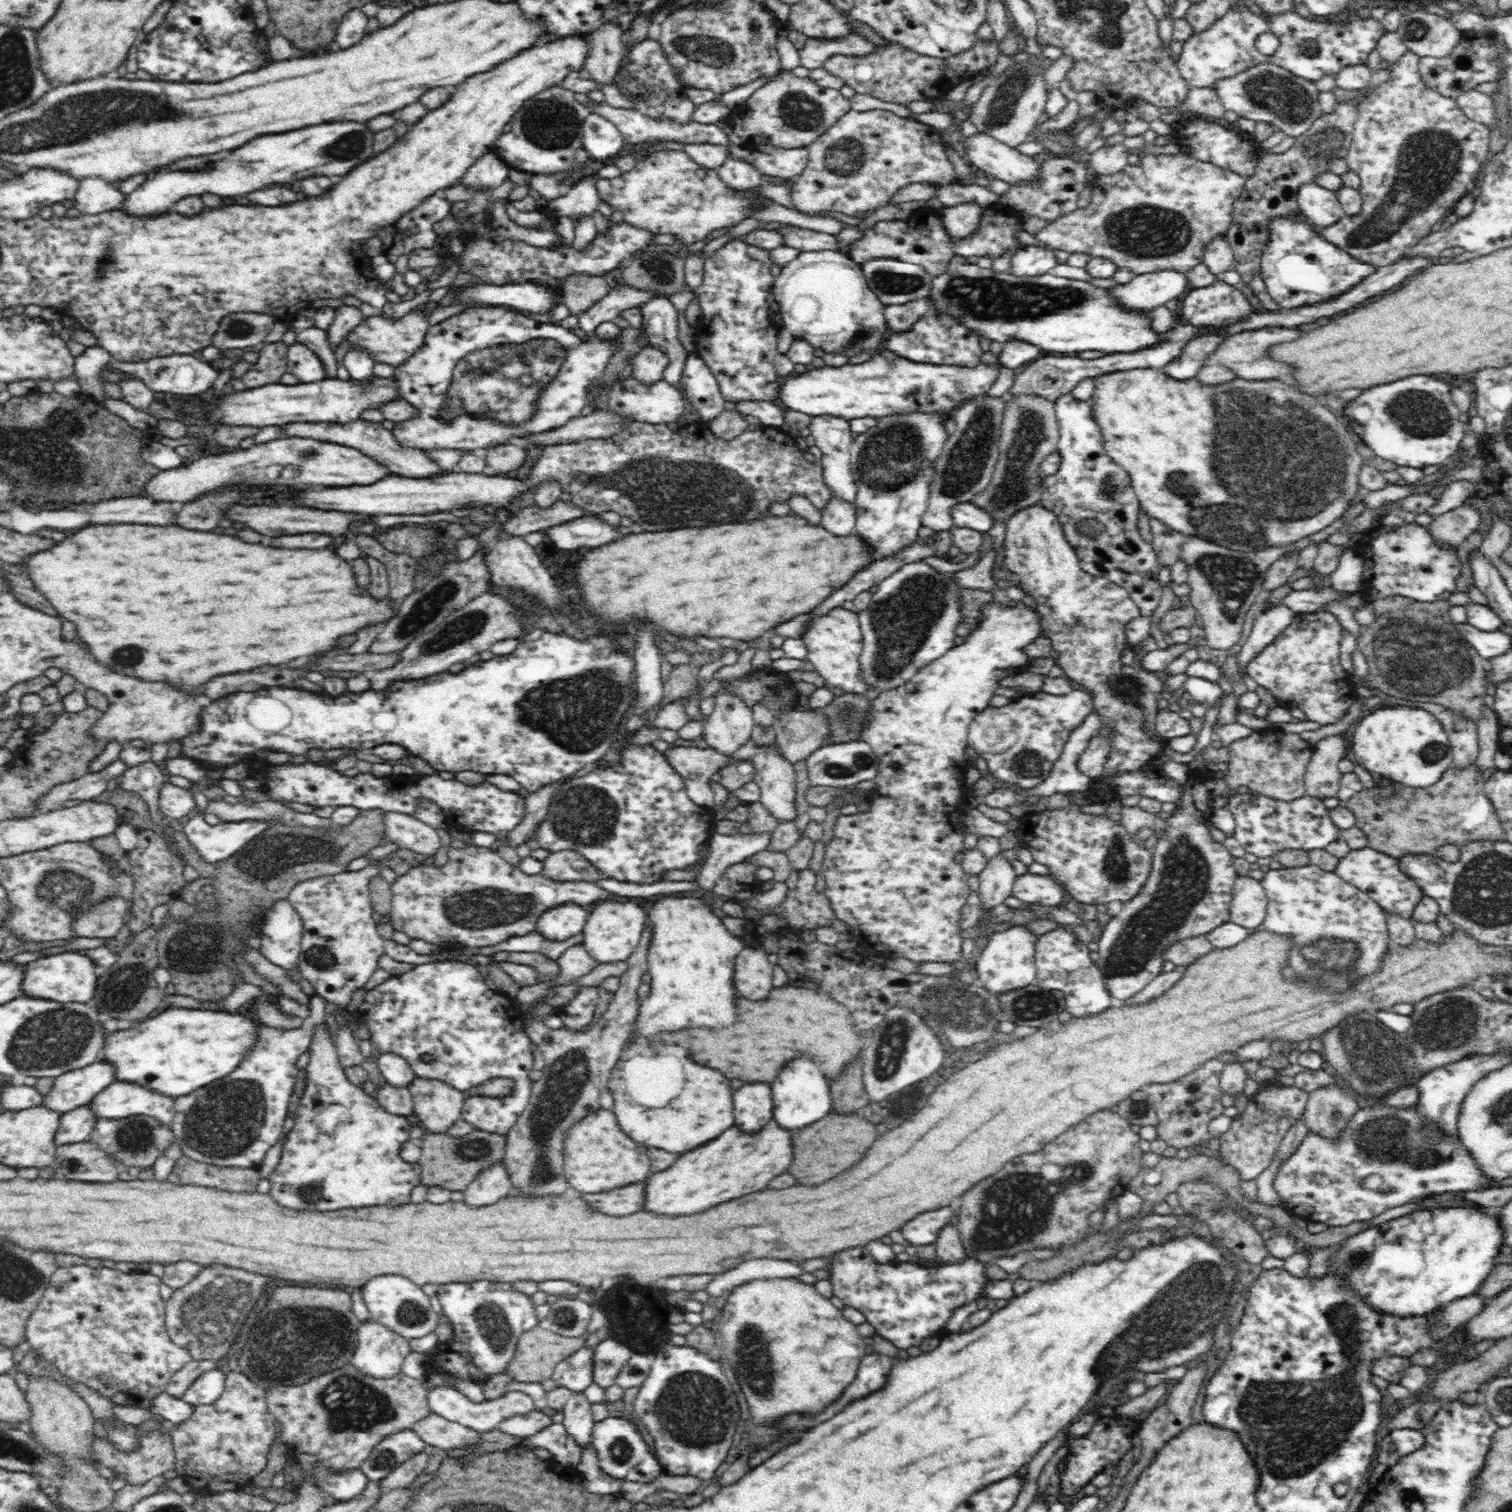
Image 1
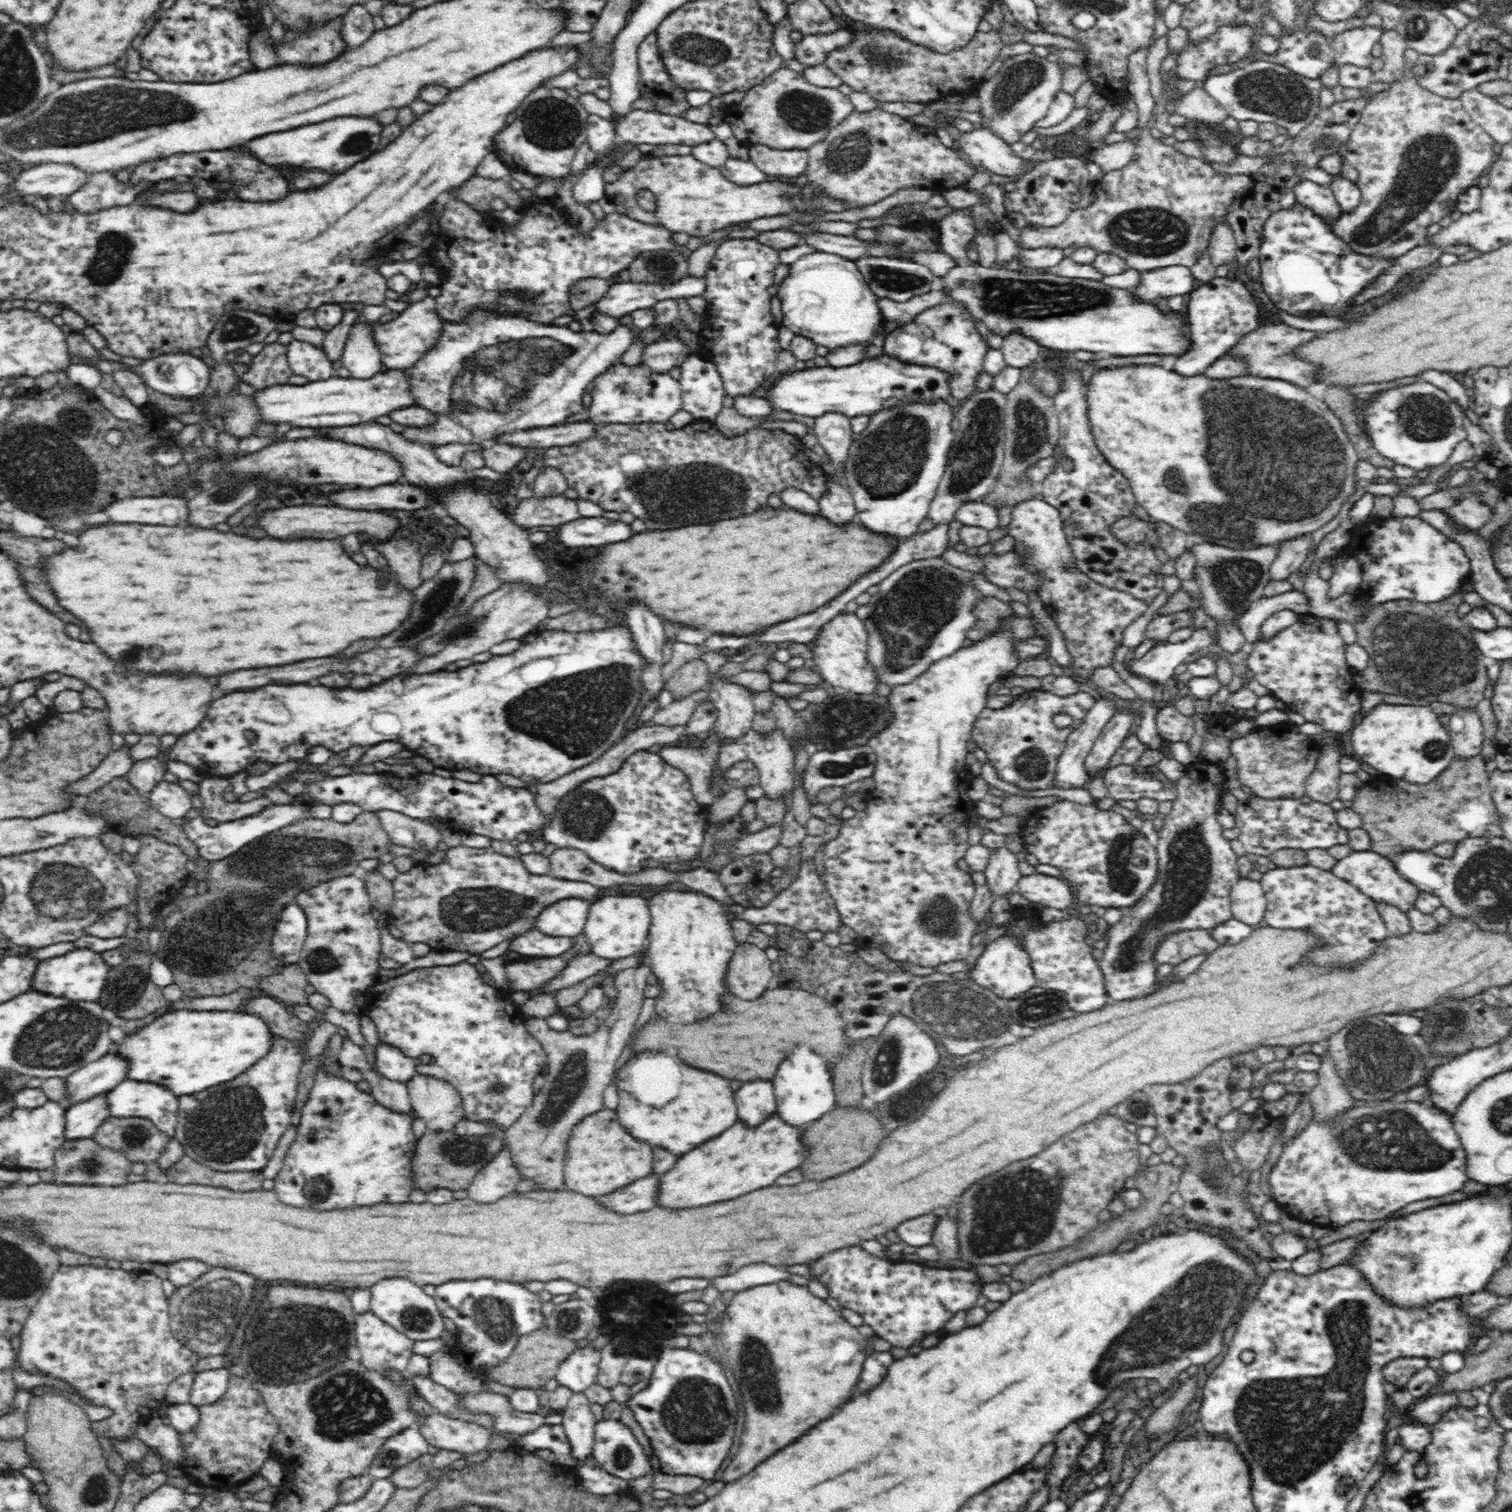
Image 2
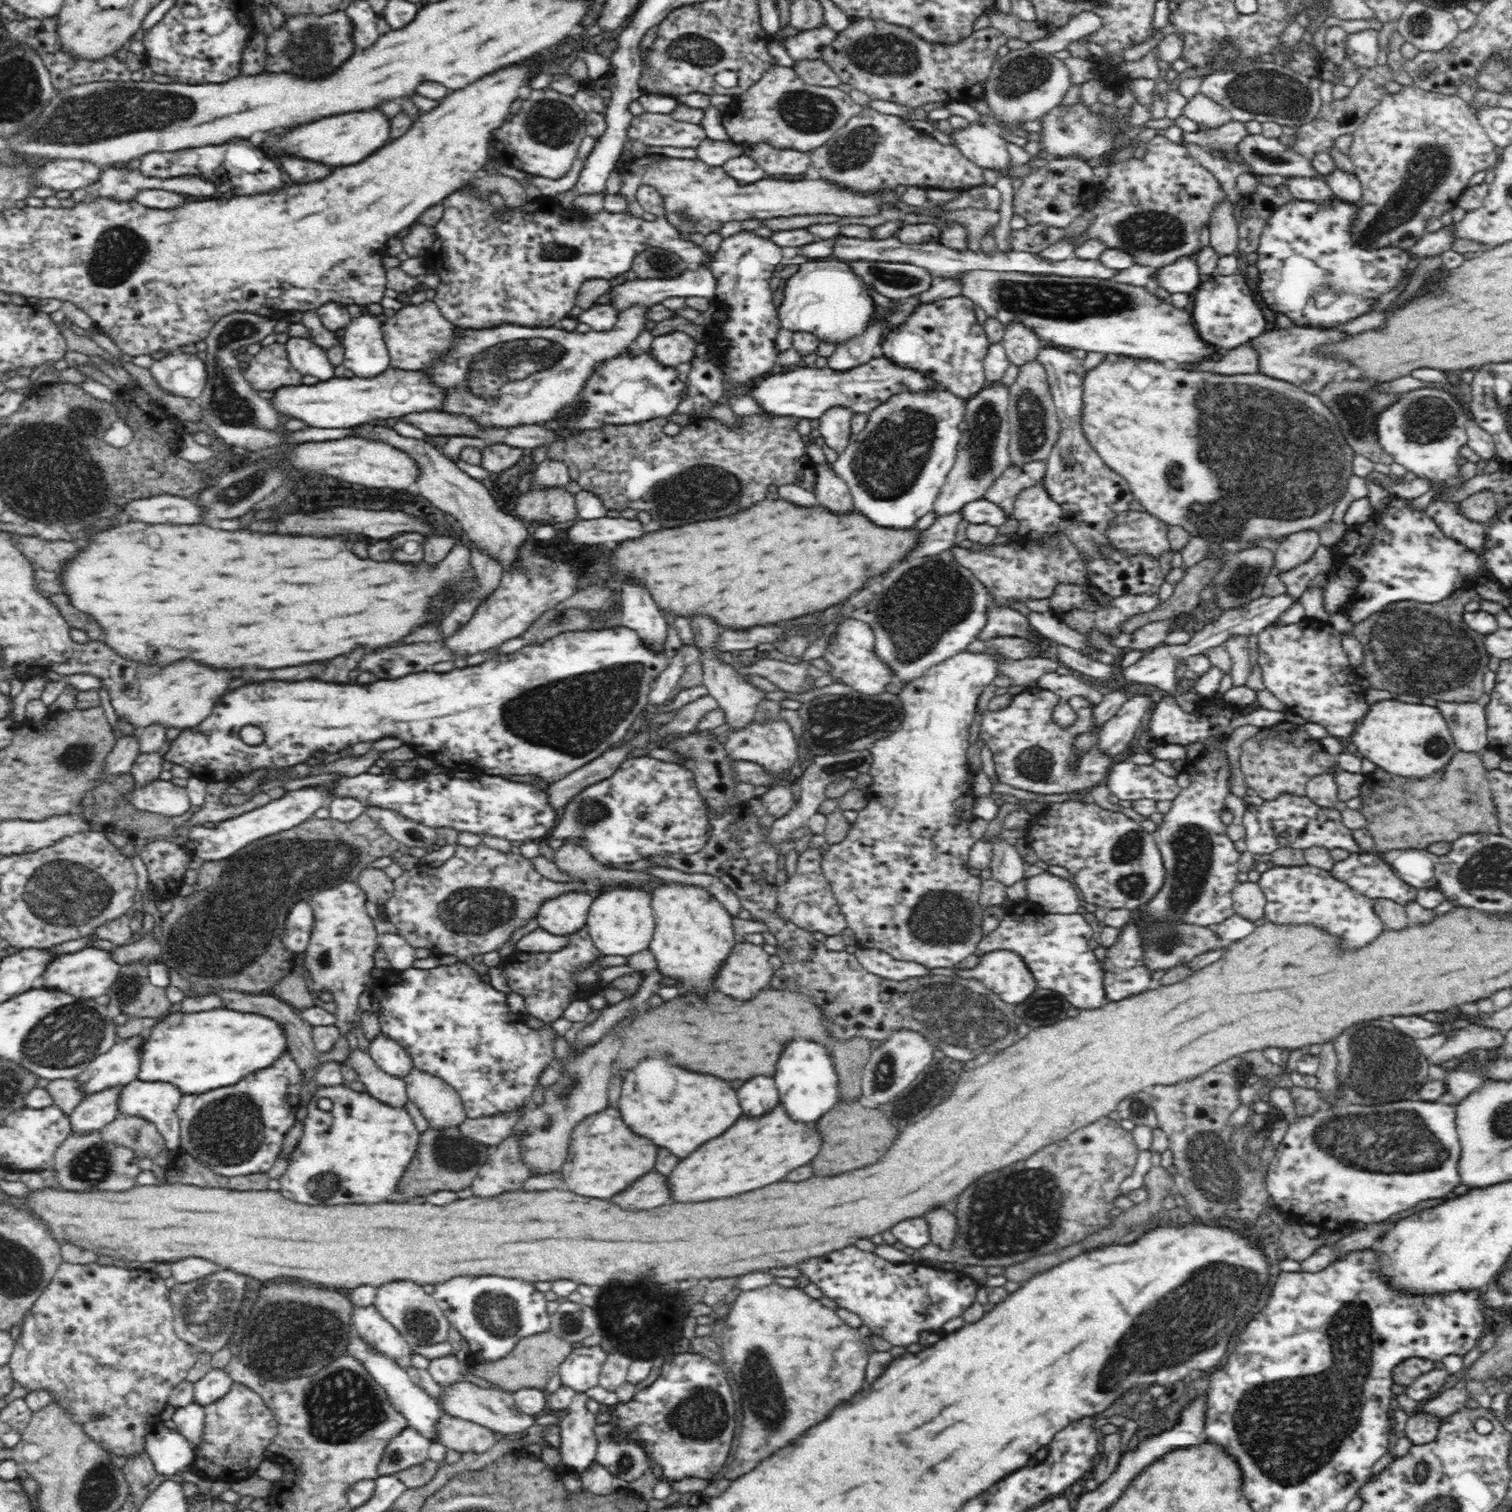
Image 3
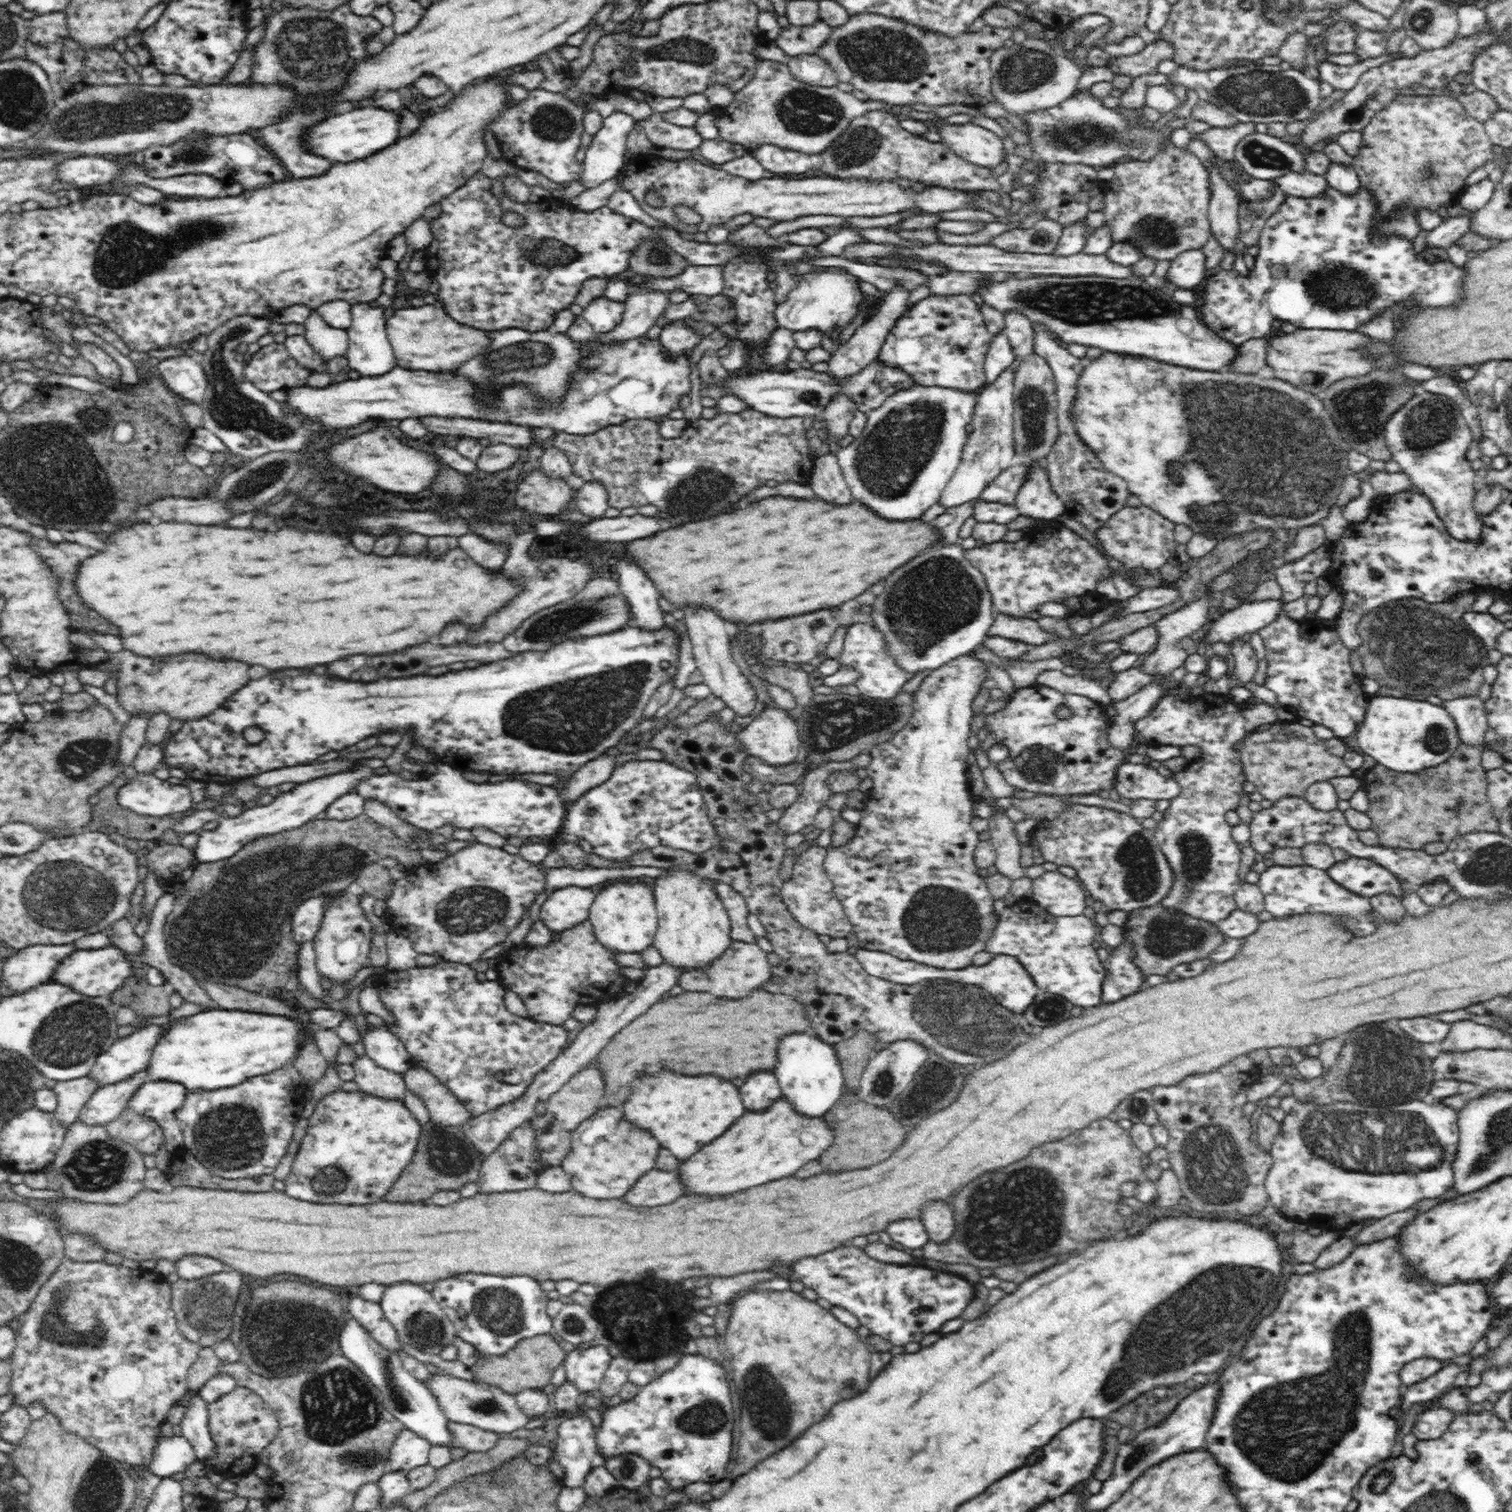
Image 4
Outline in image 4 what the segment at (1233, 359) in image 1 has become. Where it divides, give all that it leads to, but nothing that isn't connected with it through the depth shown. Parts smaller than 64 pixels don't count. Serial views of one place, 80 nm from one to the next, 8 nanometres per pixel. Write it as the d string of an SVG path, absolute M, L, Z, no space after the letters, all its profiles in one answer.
M1295 330L1292 333L1283 332L1281 335L1264 337L1266 339L1266 365L1274 372L1280 381L1291 382L1292 385L1306 392L1318 395L1336 381L1342 378L1359 377L1374 370L1374 362L1368 360L1364 354L1360 354L1356 348L1366 344L1368 336L1358 332L1346 332L1346 330Z

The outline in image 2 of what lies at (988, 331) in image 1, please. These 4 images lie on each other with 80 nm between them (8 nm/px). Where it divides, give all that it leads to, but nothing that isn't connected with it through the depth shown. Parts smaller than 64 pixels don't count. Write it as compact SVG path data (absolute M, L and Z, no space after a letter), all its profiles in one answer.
M958 208L944 215L938 222L941 248L952 257L952 268L940 277L944 300L960 303L969 311L975 322L983 322L990 333L1000 335L1003 339L1012 333L1020 333L1040 346L1062 352L1108 352L1118 357L1174 355L1180 357L1192 348L1192 339L1188 338L1182 318L1174 314L1162 316L1156 304L1135 300L1130 297L1129 289L1112 288L1096 280L1082 278L1065 278L1049 272L1023 273L1008 268L985 268L966 256L966 244L978 233L976 221L969 208Z

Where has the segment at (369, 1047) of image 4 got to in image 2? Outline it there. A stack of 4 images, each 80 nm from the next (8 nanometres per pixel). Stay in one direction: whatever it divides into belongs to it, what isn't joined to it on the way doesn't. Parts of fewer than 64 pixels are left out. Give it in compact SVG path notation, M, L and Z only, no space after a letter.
M389 1043L376 1046L376 1066L382 1076L396 1082L407 1083L417 1073L414 1060Z

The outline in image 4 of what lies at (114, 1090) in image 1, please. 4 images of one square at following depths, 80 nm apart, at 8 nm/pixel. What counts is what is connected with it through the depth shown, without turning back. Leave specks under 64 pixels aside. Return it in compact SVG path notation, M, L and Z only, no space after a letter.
M150 1081L144 1082L139 1090L130 1098L128 1108L136 1111L141 1115L154 1119L163 1130L164 1148L172 1153L176 1148L183 1146L183 1132L179 1120L177 1119L177 1111L184 1104L187 1089L182 1084L168 1081Z

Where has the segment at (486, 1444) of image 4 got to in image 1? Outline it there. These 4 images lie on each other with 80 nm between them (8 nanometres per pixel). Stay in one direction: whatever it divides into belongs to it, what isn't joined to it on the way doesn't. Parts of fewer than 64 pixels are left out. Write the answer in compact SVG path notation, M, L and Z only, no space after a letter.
M436 1413L414 1422L410 1428L426 1445L436 1447L436 1451L452 1451L481 1442L480 1433L476 1433L476 1430L450 1422Z

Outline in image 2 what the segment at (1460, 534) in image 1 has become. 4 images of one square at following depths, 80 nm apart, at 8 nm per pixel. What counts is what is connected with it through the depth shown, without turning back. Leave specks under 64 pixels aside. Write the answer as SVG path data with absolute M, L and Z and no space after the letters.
M1471 494L1447 511L1449 519L1466 531L1477 531L1490 521L1490 508L1482 503L1480 496Z

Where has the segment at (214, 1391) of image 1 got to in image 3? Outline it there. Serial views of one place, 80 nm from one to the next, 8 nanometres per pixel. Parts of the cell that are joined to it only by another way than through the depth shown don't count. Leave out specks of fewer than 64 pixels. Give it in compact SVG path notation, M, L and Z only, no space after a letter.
M221 1366L211 1368L200 1380L193 1383L193 1402L203 1407L216 1402L228 1394L232 1382L230 1375L226 1374Z

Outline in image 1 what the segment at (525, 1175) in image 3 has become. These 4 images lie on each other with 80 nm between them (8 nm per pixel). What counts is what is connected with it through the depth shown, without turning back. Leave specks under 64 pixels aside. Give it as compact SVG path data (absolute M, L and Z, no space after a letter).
M498 1162L483 1170L468 1186L464 1193L464 1202L470 1206L488 1206L504 1198L510 1190L510 1177L503 1162Z

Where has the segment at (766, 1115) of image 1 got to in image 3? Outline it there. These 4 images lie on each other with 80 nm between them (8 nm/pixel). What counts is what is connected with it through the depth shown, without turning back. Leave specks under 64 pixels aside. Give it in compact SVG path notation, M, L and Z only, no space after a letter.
M756 1076L742 1084L738 1098L744 1114L766 1114L770 1106L778 1104L778 1090L772 1078Z

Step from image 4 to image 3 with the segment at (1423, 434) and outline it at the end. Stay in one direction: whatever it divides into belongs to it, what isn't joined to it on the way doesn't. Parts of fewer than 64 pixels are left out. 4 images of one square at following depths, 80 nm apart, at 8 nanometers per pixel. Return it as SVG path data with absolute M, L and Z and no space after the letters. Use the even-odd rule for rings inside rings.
M1436 387L1420 388L1398 394L1398 400L1376 416L1378 445L1393 458L1393 462L1414 472L1420 478L1430 478L1432 484L1446 482L1448 488L1458 486L1458 446L1468 442L1466 414L1452 395ZM1436 500L1426 511L1427 516L1434 520L1447 538L1462 543L1477 555L1484 554L1487 527L1465 518L1462 512L1458 512L1458 506L1454 502Z

